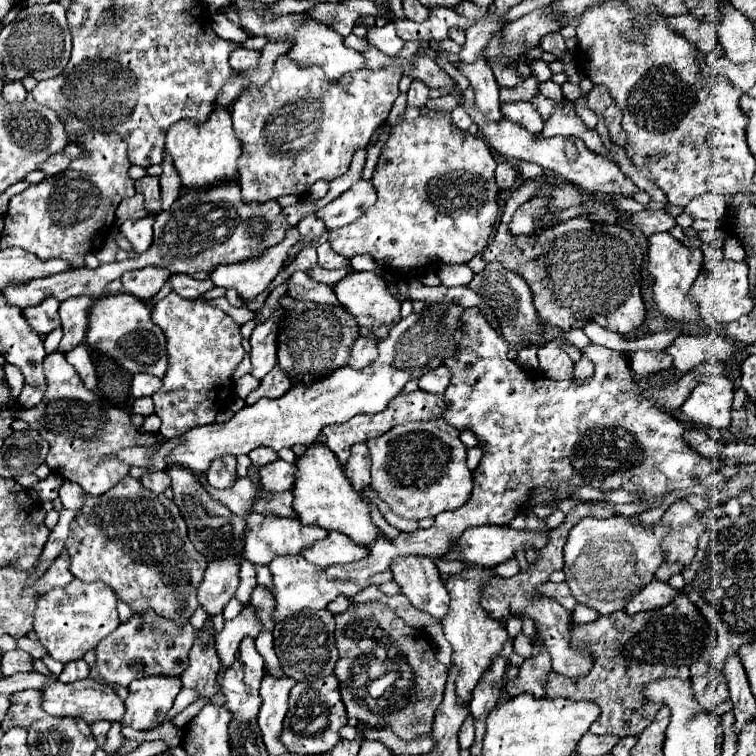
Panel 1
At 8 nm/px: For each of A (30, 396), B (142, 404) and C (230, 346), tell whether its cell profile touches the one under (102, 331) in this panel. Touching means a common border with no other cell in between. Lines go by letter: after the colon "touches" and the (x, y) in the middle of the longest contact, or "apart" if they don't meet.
A: apart
B: apart
C: touches (164, 340)

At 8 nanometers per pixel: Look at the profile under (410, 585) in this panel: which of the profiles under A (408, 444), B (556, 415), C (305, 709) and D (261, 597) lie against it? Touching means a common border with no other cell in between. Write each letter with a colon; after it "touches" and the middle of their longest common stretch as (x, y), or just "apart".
A: apart
B: touches (410, 554)
C: apart
D: apart

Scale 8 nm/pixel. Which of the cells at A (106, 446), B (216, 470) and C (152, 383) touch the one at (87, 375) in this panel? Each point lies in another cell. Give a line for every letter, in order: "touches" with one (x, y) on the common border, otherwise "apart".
A: touches (77, 374)
B: apart
C: apart

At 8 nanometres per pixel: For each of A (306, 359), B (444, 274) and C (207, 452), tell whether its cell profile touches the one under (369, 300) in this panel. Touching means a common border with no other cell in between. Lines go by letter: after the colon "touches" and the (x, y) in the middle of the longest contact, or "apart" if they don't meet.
A: touches (351, 315)
B: apart
C: touches (389, 331)

